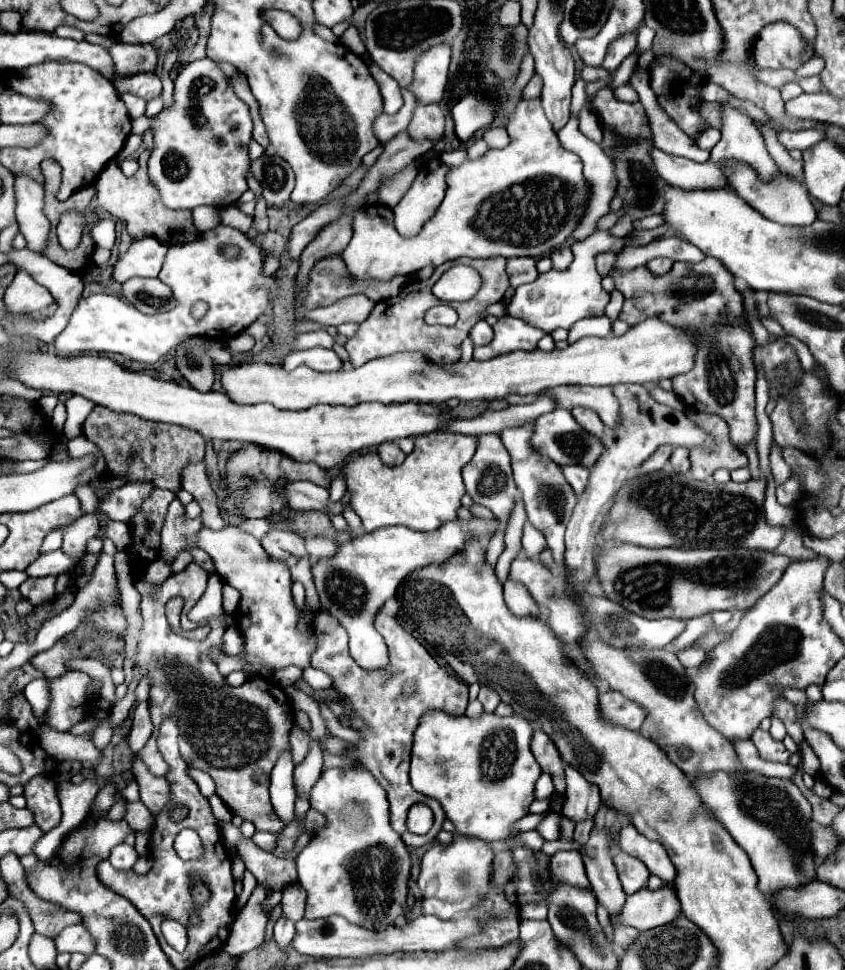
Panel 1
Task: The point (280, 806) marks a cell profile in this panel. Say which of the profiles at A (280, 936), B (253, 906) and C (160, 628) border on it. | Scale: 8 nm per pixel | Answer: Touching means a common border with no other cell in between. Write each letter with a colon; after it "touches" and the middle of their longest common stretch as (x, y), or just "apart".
A: apart
B: apart
C: touches (268, 788)

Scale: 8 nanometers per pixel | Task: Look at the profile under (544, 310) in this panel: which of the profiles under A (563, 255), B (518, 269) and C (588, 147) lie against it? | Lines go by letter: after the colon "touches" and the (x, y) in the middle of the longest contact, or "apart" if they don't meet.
A: touches (571, 260)
B: touches (529, 282)
C: touches (584, 237)

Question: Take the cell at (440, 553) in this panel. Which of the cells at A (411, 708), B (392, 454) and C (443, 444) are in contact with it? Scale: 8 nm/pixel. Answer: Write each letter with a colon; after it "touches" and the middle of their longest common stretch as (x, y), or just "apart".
A: touches (345, 632)
B: apart
C: touches (412, 529)

